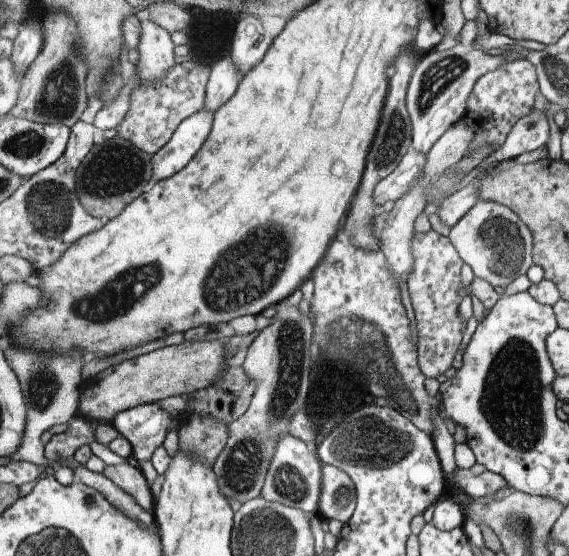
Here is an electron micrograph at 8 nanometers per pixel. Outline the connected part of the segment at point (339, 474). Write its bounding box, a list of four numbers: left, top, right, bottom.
[319,465,358,524]

